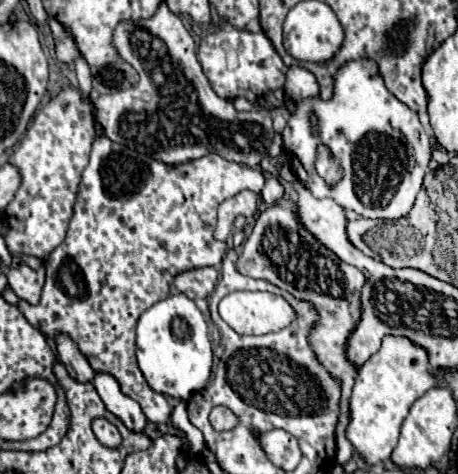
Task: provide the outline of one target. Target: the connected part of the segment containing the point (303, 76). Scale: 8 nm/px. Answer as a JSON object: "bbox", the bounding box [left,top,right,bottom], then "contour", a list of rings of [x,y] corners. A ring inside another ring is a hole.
{"bbox":[284,66,318,100],"contour":[[[290,66],[286,74],[284,92],[290,100],[302,100],[310,96],[318,96],[318,82],[316,76],[300,66]]]}

